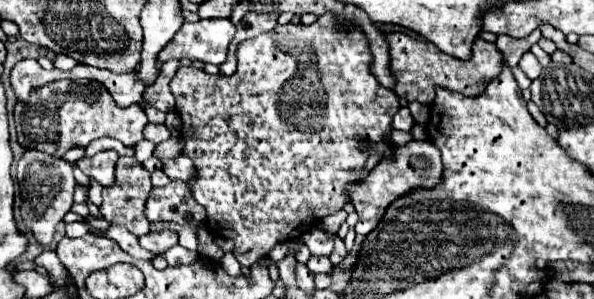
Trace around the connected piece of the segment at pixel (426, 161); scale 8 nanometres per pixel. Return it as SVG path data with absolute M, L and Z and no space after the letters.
M412 140L404 146L392 146L390 158L382 158L378 162L378 166L366 174L364 180L358 180L358 182L346 186L350 202L354 204L358 216L360 216L360 222L356 224L356 234L366 236L370 230L374 230L374 226L380 222L380 218L384 216L384 210L388 208L388 204L394 198L398 198L414 188L434 188L438 184L440 176L442 176L440 152L428 140L424 140L424 142Z

